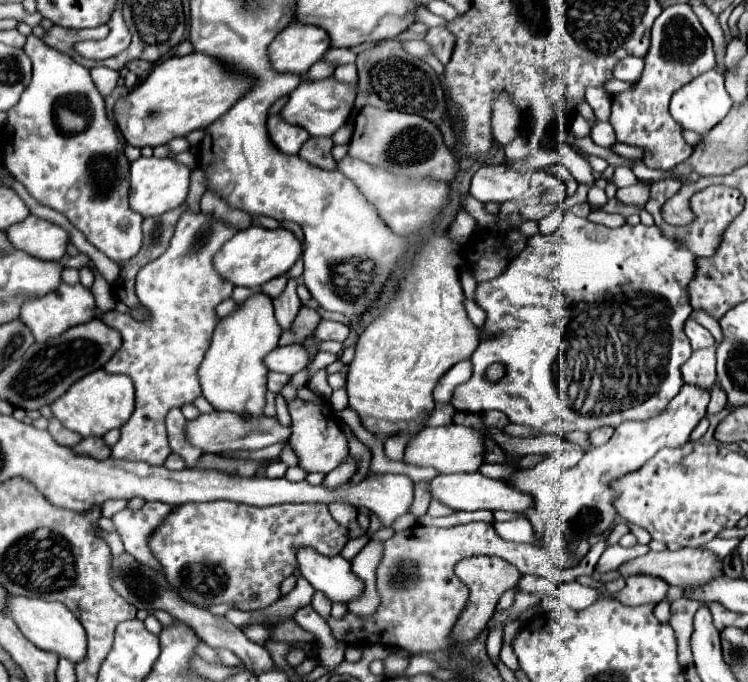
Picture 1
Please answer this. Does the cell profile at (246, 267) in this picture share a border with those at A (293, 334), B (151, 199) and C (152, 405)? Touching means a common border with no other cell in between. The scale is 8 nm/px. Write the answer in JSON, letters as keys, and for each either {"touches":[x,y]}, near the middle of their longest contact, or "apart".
{"A":"apart","B":"apart","C":{"touches":[215,268]}}

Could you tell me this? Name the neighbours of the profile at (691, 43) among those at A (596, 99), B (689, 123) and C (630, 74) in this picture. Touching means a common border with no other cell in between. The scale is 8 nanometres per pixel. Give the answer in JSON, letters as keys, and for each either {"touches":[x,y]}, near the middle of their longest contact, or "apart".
{"A":{"touches":[610,109]},"B":{"touches":[679,89]},"C":{"touches":[643,70]}}

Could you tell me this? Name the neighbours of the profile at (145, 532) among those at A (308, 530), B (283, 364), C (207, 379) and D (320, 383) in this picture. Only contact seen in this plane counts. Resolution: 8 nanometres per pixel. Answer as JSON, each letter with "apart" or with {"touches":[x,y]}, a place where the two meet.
{"A":{"touches":[151,536]},"B":"apart","C":"apart","D":"apart"}

